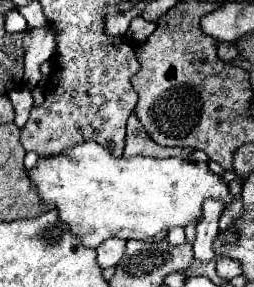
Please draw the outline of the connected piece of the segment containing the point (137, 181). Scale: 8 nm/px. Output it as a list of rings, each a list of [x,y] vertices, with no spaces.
[[[81,142],[71,148],[65,148],[61,156],[47,156],[39,158],[35,168],[25,170],[29,182],[33,182],[35,192],[51,204],[59,212],[59,220],[69,224],[71,232],[77,234],[85,246],[97,248],[109,238],[123,238],[123,240],[163,240],[173,226],[187,226],[189,222],[197,222],[201,218],[201,204],[207,198],[219,198],[225,204],[231,202],[229,186],[215,176],[205,162],[189,162],[183,158],[145,158],[145,156],[131,156],[131,158],[115,158],[111,156],[101,144],[97,142]]]

